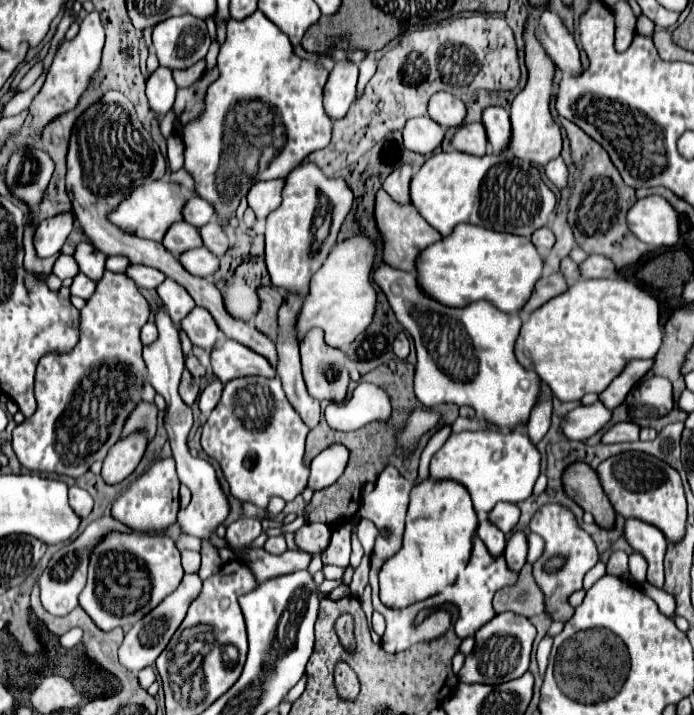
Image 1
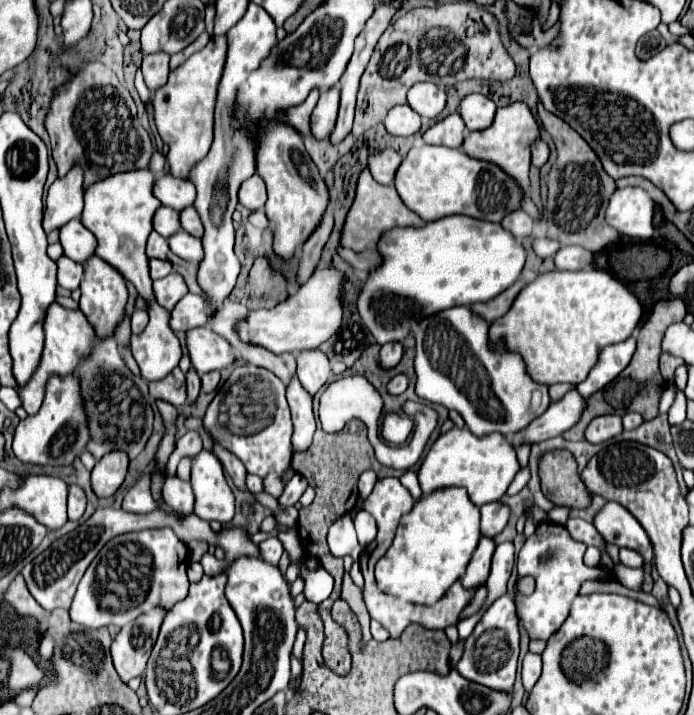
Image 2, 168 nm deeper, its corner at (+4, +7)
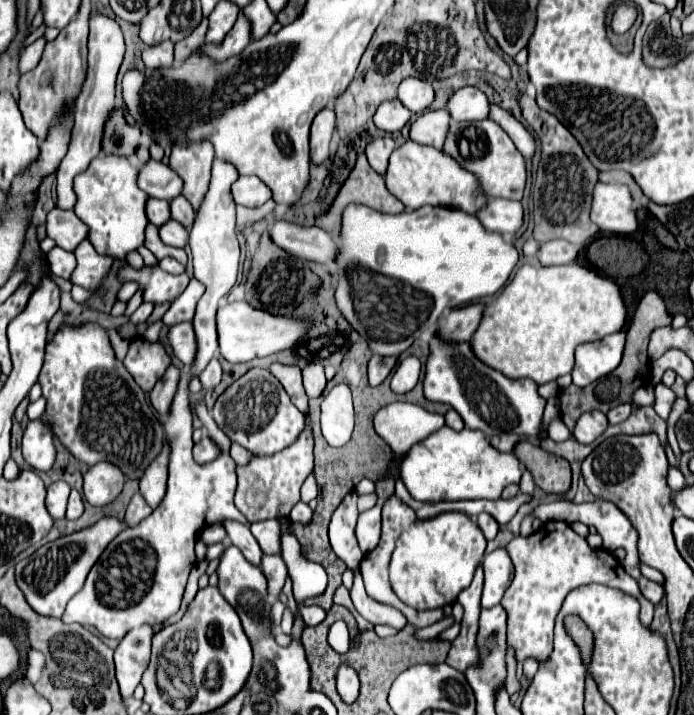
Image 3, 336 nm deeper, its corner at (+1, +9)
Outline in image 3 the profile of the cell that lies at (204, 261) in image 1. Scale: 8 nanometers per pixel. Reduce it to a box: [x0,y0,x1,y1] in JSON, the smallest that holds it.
[158,219,188,247]

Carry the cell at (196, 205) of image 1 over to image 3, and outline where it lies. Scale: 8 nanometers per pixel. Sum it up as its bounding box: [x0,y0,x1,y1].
[138,159,180,199]

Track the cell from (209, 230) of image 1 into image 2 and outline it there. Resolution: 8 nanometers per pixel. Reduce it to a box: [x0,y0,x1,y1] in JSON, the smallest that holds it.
[181,207,203,239]

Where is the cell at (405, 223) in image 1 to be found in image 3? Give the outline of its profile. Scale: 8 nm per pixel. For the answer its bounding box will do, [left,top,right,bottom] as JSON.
[314,153,404,239]

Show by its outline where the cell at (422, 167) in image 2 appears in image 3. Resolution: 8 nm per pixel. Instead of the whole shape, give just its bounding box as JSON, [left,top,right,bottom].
[384,141,486,215]

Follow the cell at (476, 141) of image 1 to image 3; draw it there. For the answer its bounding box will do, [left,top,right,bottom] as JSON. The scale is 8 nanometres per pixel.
[410,109,450,149]

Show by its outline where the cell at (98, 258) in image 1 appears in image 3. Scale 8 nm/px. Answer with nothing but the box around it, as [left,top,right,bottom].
[46,207,88,251]

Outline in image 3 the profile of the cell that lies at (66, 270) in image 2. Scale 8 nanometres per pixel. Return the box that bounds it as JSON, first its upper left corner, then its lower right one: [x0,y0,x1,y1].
[46,247,76,279]

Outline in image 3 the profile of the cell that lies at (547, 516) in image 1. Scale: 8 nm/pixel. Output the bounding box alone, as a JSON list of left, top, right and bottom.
[500,521,654,663]

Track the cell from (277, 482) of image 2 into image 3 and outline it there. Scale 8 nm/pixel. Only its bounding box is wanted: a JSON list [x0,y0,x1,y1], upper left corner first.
[234,427,312,523]

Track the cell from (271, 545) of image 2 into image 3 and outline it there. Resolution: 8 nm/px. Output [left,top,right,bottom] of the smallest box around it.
[260,555,288,595]

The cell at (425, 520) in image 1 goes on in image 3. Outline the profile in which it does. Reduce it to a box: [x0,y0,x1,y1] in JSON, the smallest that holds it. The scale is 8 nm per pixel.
[390,515,486,609]

